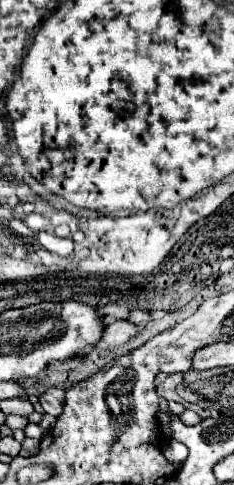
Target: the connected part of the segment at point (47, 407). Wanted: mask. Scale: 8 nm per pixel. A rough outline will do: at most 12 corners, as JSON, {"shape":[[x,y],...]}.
{"shape":[[46,388],[38,396],[46,414],[60,416],[62,388]]}

